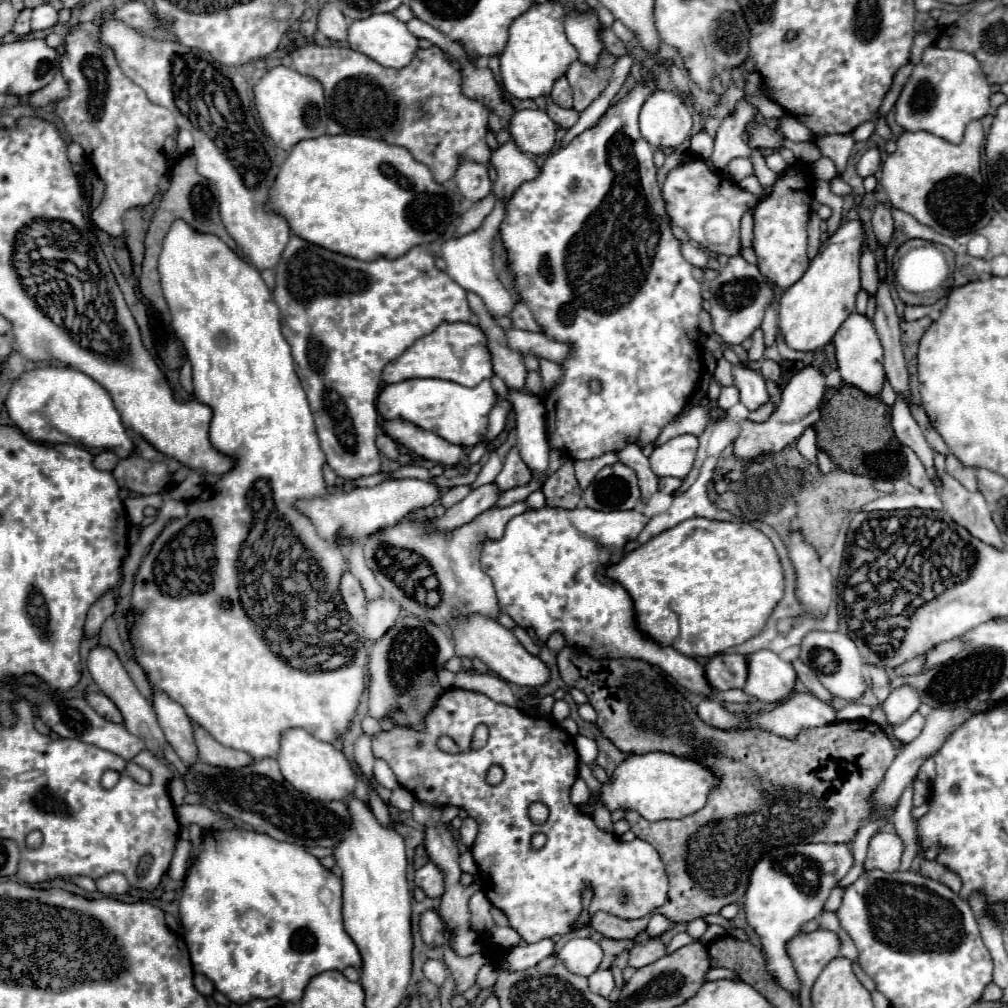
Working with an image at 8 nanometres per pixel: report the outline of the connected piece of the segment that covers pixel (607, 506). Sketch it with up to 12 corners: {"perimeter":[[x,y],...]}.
{"perimeter":[[615,462],[583,492],[587,508],[635,508],[639,484],[633,470]]}

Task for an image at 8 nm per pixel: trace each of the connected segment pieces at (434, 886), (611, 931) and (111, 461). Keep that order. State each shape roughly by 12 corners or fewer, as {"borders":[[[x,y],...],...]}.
{"borders":[[[431,862],[415,872],[429,898],[445,894],[445,874]],[[597,912],[591,926],[609,938],[633,938],[647,916],[625,922]],[[109,450],[95,454],[95,468],[113,470],[119,462]]]}

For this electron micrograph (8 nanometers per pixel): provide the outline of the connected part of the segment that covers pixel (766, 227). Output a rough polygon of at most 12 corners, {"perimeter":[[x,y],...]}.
{"perimeter":[[789,166],[753,210],[761,274],[779,288],[809,268],[815,178]]}

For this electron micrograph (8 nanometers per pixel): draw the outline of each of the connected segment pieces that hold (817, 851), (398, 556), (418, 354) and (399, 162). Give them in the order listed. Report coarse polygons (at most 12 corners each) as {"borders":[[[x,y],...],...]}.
{"borders":[[[789,844],[751,870],[743,910],[793,996],[787,942],[851,866],[845,844]],[[525,502],[449,534],[405,520],[365,538],[401,608],[441,624],[501,608],[479,556]],[[441,324],[383,370],[383,382],[495,376],[485,332]],[[293,146],[263,208],[357,260],[439,240],[459,196],[401,146]]]}

